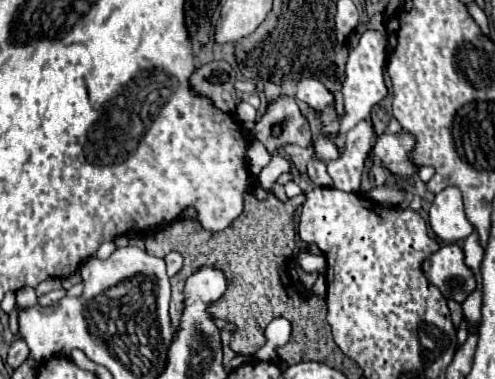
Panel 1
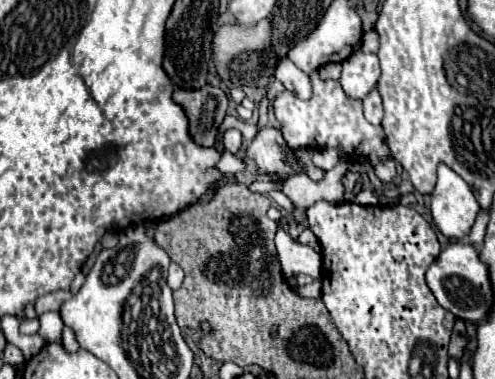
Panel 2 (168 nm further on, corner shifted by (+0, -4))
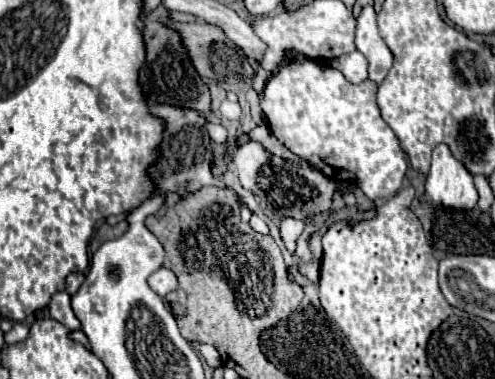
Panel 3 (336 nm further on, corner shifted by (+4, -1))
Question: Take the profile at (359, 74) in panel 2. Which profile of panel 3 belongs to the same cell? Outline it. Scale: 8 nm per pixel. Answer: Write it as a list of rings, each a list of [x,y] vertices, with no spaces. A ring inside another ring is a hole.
[[[359,51],[341,55],[339,59],[333,59],[331,65],[339,69],[345,75],[345,79],[351,83],[361,83],[367,79],[367,59]]]

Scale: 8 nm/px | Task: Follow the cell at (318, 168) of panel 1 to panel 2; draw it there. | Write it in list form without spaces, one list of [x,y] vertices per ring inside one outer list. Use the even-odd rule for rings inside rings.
[[[263,128],[247,148],[247,156],[253,158],[261,172],[267,172],[273,180],[283,180],[287,174],[305,172],[313,180],[321,180],[323,172],[315,168],[311,150],[291,150],[283,142],[283,134],[277,128]]]

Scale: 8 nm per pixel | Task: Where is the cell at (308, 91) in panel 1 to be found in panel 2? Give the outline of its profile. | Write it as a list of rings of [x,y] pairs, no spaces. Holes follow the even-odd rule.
[[[279,60],[277,68],[275,68],[275,78],[283,82],[283,86],[287,90],[291,90],[291,94],[295,94],[297,98],[311,98],[311,80],[309,74],[305,74],[303,70],[299,70],[291,60]]]

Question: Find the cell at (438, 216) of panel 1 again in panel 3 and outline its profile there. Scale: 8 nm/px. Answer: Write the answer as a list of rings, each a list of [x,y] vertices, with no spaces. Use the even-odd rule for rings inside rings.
[[[445,143],[433,151],[423,199],[445,209],[473,209],[477,205],[473,175],[451,155]]]

